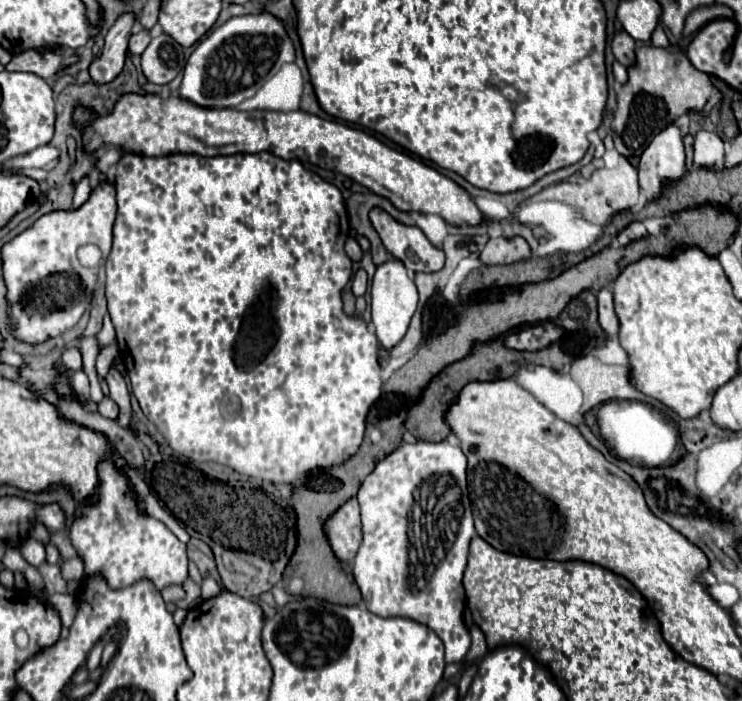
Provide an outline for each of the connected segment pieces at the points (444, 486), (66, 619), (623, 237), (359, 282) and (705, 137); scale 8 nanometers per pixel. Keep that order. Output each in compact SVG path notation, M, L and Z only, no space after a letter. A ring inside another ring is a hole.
M447 436L441 442L423 442L417 440L415 444L405 444L401 442L395 450L391 450L383 460L377 462L375 470L363 480L359 492L357 492L357 500L361 504L361 522L363 522L363 544L355 556L353 562L353 578L361 590L361 598L363 598L363 606L383 618L391 618L391 616L401 616L401 618L409 618L415 620L419 624L429 626L445 644L445 662L461 662L463 656L467 654L469 646L471 646L471 636L463 624L463 608L465 608L465 590L463 590L463 570L467 566L467 552L469 552L469 542L475 536L475 528L473 528L473 516L471 516L471 508L469 508L469 500L467 500L467 458L459 448L459 442L455 440L455 436Z
M55 594L55 610L59 612L63 626L69 628L77 612L77 600L69 594Z
M631 222L617 234L617 242L619 242L619 246L623 246L623 244L629 244L631 240L637 240L639 236L647 236L645 226L641 222Z
M357 270L352 279L352 292L355 296L363 296L368 286L368 275L365 270Z
M699 130L695 134L695 164L707 168L723 168L723 140L717 132Z

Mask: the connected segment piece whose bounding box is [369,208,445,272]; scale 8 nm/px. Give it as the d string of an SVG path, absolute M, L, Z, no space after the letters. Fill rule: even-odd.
M373 208L369 216L387 252L403 260L409 272L437 272L443 268L443 250L435 248L421 228L401 224L381 208Z

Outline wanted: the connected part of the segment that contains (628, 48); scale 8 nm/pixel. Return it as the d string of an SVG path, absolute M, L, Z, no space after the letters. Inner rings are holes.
M619 32L615 34L613 38L613 44L611 44L611 50L615 54L615 58L625 66L633 66L635 64L635 40L631 36L627 36L627 32Z

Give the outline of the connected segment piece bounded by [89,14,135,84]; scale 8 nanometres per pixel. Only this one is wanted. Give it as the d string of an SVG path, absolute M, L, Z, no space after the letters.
M123 14L107 32L101 56L91 60L89 64L89 74L97 84L111 82L123 70L127 40L131 38L133 22L135 22L133 14Z

